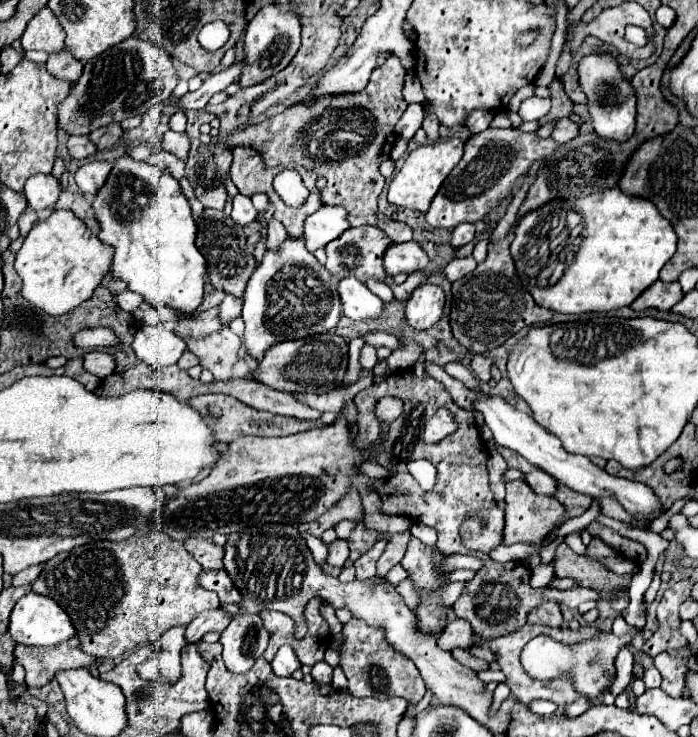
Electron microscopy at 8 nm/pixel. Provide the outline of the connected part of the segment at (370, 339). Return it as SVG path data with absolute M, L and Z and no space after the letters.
M368 332L364 336L364 340L366 340L366 344L370 344L374 348L380 348L380 346L388 346L392 350L398 350L400 348L400 340L396 336L386 334L386 332Z

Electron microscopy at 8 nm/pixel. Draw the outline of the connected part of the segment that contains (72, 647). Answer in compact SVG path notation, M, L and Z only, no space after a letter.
M74 636L52 648L32 648L18 644L14 650L16 662L26 668L26 684L30 688L40 688L54 678L58 670L66 668L88 668L96 662L80 648L80 640Z

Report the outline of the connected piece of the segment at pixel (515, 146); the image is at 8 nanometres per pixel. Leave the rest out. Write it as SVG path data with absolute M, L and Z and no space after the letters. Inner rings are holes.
M488 128L468 138L464 156L450 172L446 182L442 182L438 194L434 196L426 220L436 228L456 228L462 222L478 222L496 212L506 194L512 192L518 178L526 176L534 162L546 164L548 156L556 152L558 144L552 138L540 138L538 134L522 132L518 128Z

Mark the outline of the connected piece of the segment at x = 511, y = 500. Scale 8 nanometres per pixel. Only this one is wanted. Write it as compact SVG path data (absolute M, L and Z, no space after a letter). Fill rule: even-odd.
M514 480L506 484L506 526L504 526L504 544L516 544L516 542L530 542L538 544L542 538L556 528L566 514L566 508L556 498L544 498L536 496L524 480Z

